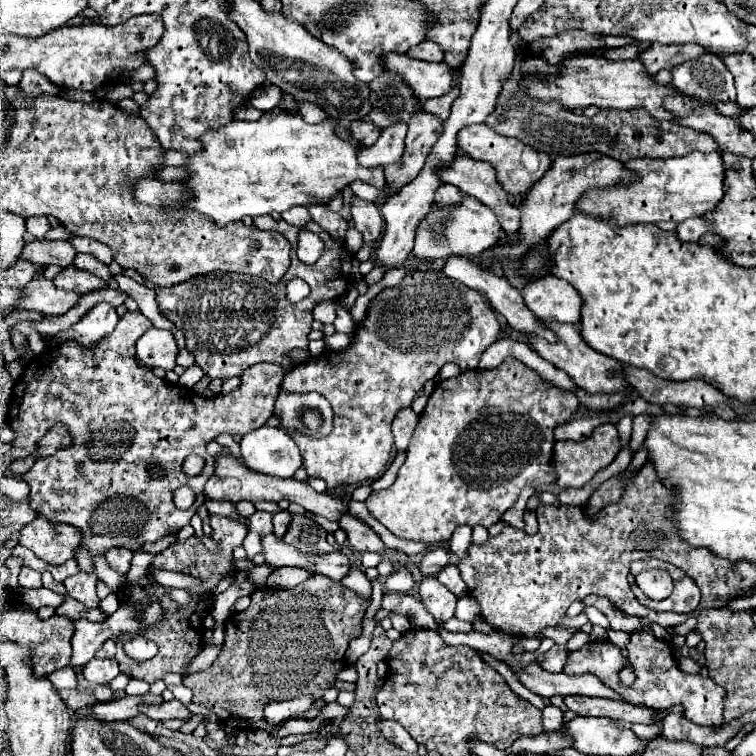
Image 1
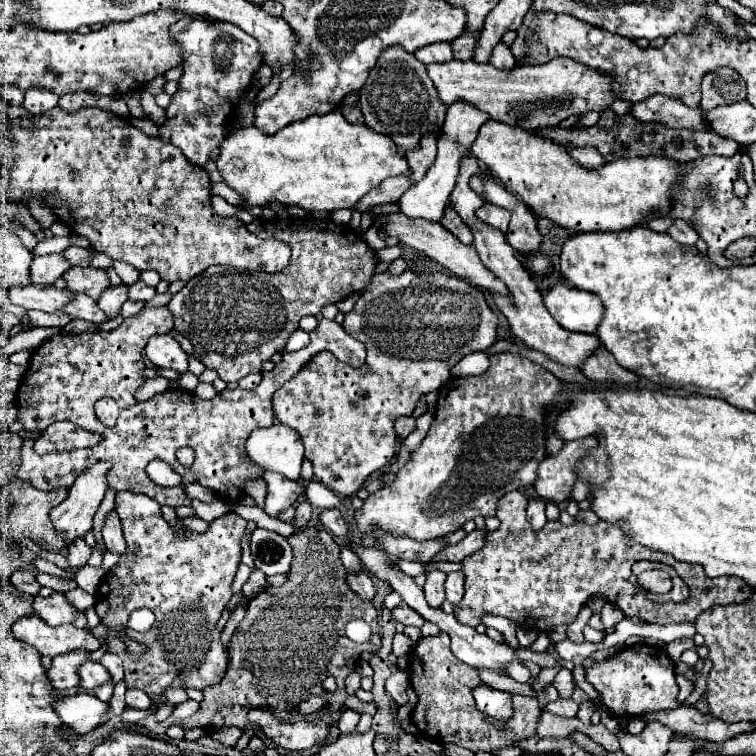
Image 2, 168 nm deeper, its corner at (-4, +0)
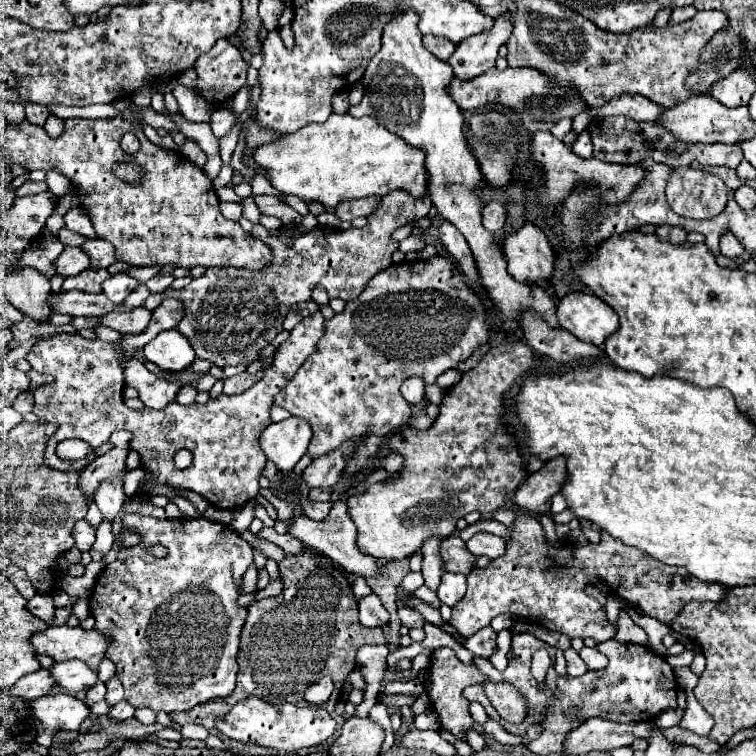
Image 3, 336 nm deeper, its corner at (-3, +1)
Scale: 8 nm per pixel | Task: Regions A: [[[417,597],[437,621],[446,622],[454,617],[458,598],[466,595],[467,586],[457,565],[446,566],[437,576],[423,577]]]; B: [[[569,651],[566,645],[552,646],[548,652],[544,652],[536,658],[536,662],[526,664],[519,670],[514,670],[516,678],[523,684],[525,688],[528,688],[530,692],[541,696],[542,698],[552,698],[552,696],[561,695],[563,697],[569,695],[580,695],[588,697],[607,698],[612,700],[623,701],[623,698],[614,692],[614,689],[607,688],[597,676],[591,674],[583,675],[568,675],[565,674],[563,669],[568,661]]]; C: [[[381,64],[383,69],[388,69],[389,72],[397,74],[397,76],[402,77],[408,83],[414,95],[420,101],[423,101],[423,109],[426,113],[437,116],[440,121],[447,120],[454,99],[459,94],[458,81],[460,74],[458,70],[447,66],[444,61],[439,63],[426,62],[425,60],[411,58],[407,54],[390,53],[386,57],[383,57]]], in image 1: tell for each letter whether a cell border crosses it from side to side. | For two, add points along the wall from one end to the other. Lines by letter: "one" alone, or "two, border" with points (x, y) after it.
A: two, border (436, 576), (446, 588), (457, 598)
B: two, border (535, 662), (546, 671), (562, 671)
C: two, border (457, 83), (442, 95), (423, 101)

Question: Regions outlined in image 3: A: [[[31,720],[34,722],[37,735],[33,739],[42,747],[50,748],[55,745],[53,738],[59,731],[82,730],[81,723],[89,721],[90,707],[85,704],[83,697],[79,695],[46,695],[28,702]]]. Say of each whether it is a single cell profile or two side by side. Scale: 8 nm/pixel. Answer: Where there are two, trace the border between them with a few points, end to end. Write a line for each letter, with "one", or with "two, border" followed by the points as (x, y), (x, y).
A: one

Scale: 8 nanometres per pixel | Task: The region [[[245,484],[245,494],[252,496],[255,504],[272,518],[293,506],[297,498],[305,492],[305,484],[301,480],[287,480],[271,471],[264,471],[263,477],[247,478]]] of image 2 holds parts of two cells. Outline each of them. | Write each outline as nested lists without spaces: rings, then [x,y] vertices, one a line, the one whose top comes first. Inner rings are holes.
[[[264,471],[263,477],[267,484],[263,511],[272,518],[293,506],[297,498],[305,492],[305,484],[301,480],[287,480],[286,477],[271,471]]]
[[[264,477],[258,478],[247,478],[244,486],[245,494],[249,494],[254,498],[255,504],[259,508],[263,508],[263,499],[265,499],[267,494],[267,484],[264,481]]]

